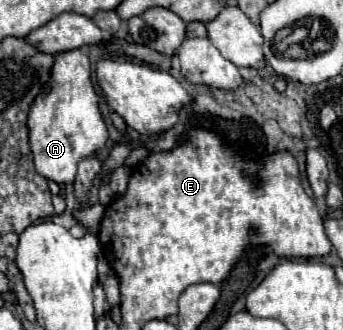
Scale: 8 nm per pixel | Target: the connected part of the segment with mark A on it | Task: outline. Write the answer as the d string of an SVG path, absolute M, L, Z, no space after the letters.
M81 49L55 55L49 91L41 92L34 100L27 117L29 145L35 169L55 183L73 183L77 161L93 155L107 141L107 127L99 113L99 97L91 83L89 57Z

